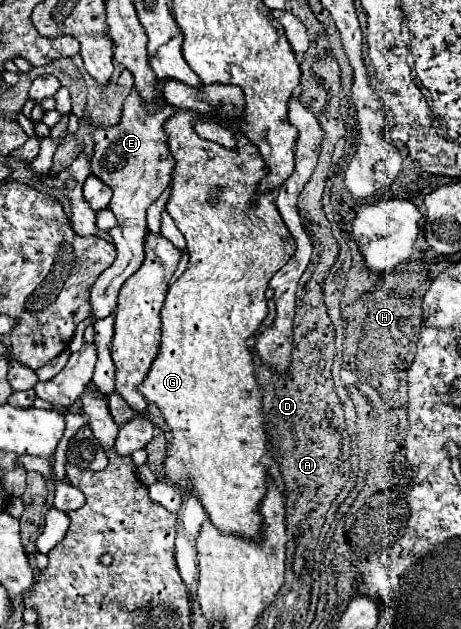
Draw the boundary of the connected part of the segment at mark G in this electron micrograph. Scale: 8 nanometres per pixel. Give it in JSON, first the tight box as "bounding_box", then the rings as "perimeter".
{"bounding_box":[137,110,297,538],"perimeter":[[[177,110],[165,122],[167,148],[175,158],[171,196],[165,208],[187,240],[189,268],[167,292],[163,306],[163,346],[137,390],[161,408],[165,422],[171,426],[165,478],[185,490],[197,490],[203,508],[219,530],[253,538],[261,530],[257,506],[265,496],[267,466],[259,460],[267,454],[267,442],[261,394],[253,376],[253,356],[247,338],[259,330],[267,316],[265,290],[269,280],[291,260],[297,244],[277,212],[273,190],[259,192],[259,184],[269,172],[259,150],[243,132],[235,134],[237,146],[233,150],[203,140],[193,130],[199,118],[201,114],[197,112]]]}

